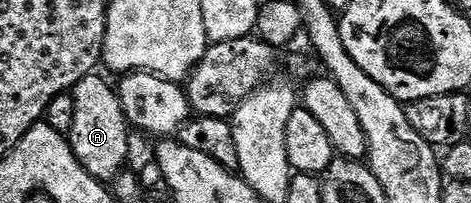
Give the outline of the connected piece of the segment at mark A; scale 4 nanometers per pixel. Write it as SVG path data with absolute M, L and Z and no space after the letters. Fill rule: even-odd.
M96 72L87 74L82 80L78 80L76 86L72 87L70 93L74 100L74 124L66 137L68 143L72 145L74 156L82 164L82 168L86 168L86 172L90 172L92 178L97 178L100 182L108 184L119 178L125 169L124 161L128 158L128 133L130 133L130 127L126 116L122 112L120 96L114 89L113 83L111 86L106 79L99 78L98 75L99 73Z

